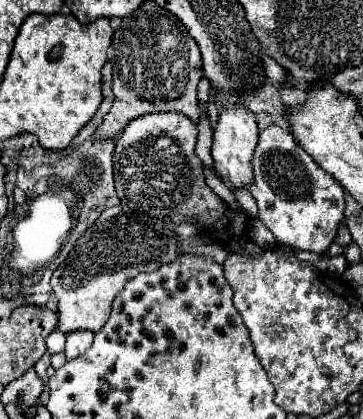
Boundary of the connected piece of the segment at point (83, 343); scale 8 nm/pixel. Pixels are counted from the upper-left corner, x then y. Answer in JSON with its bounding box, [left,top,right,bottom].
[64,330,94,360]

